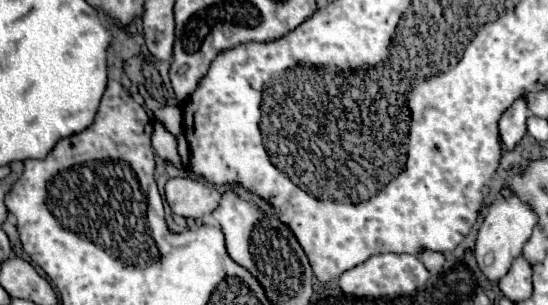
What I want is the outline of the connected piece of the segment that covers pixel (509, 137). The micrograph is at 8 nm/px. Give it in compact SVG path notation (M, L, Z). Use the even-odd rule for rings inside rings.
M524 98L516 100L500 118L498 128L500 128L500 142L504 152L514 150L514 146L524 138L526 134L526 118L528 118L528 108L524 104Z

